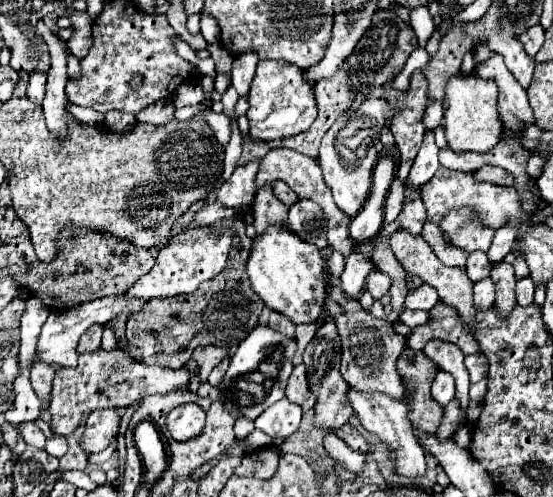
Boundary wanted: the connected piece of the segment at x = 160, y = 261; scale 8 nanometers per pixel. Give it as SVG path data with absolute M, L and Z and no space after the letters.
M208 226L188 230L186 234L176 238L172 244L162 246L152 270L146 276L142 276L138 284L126 290L126 296L148 300L148 298L166 298L166 296L194 292L200 282L210 280L218 272L222 272L228 258L228 250L230 250L230 240L232 240L230 232L212 234Z

